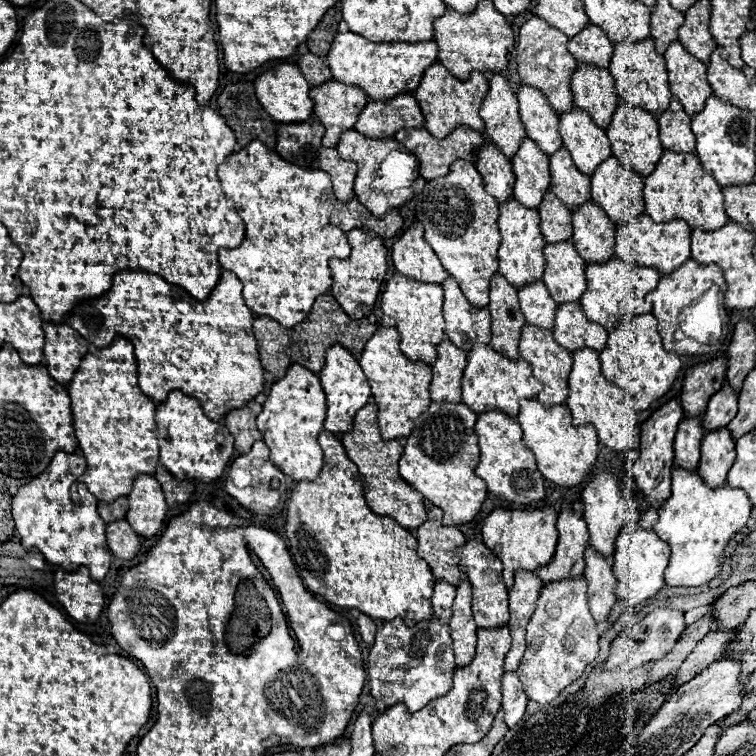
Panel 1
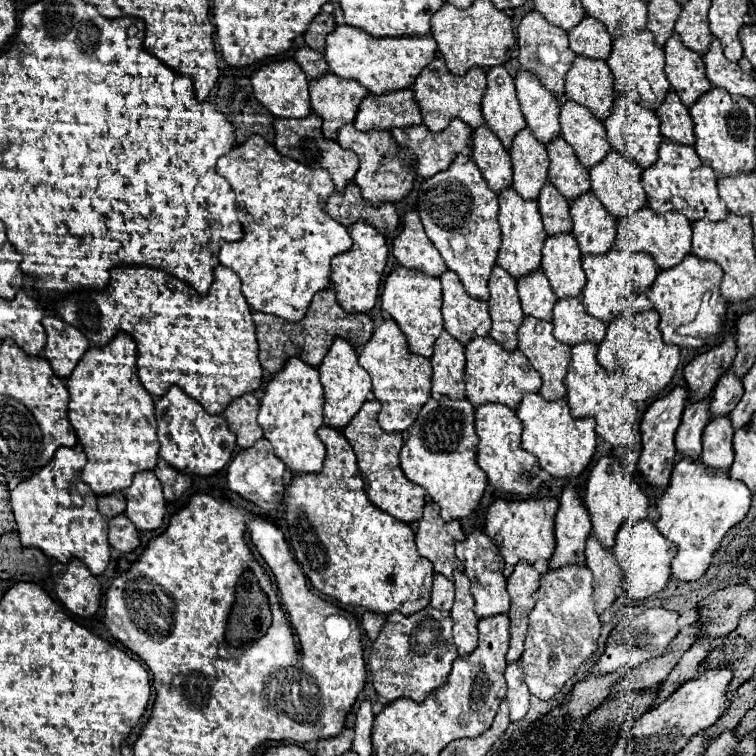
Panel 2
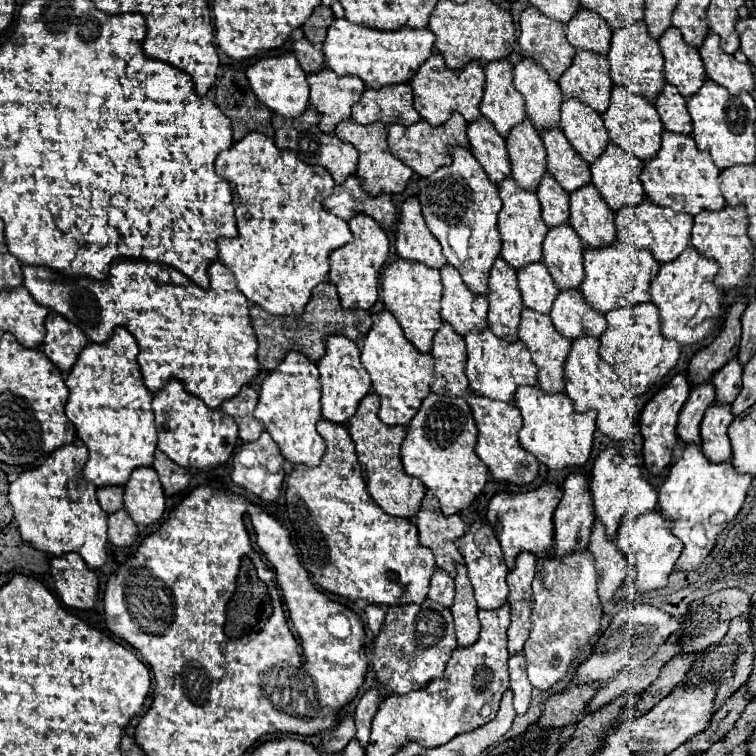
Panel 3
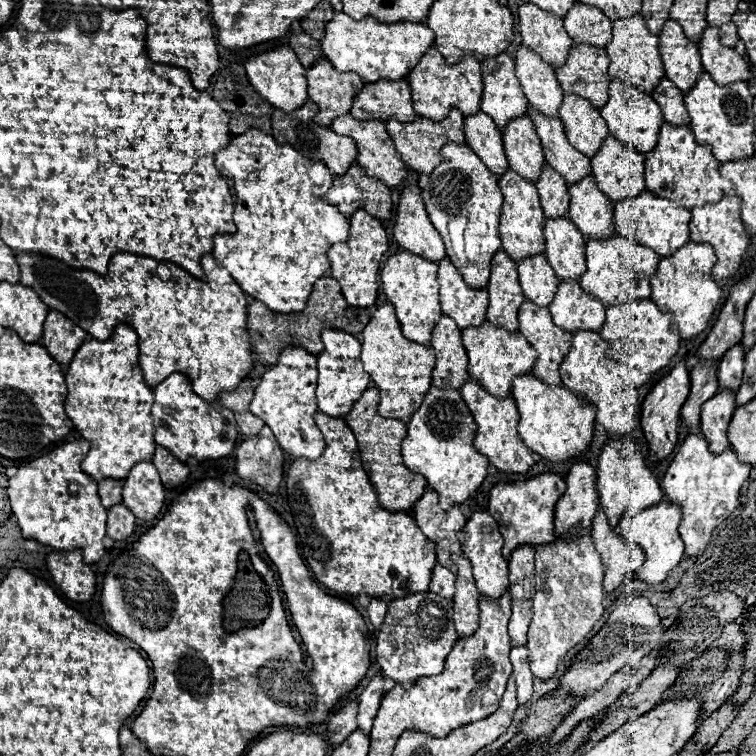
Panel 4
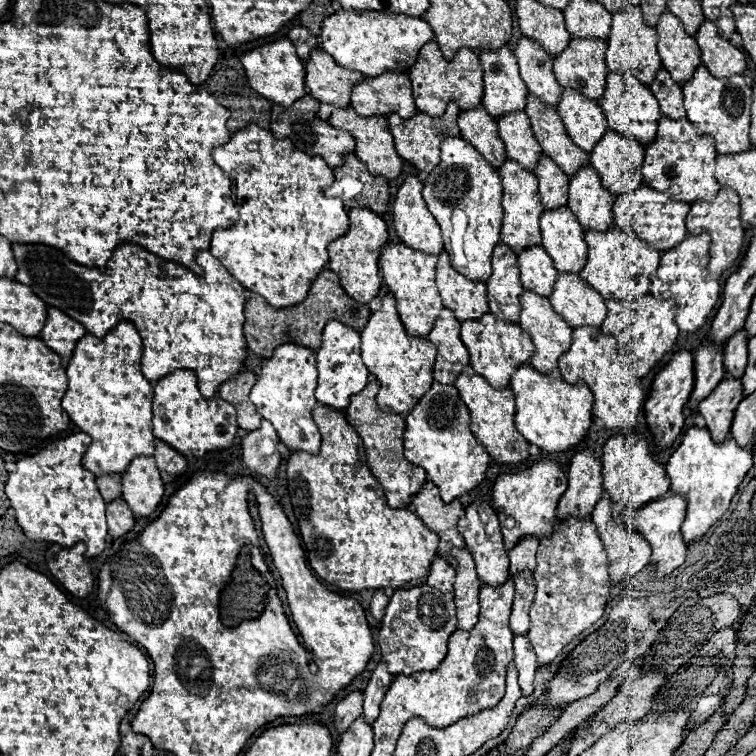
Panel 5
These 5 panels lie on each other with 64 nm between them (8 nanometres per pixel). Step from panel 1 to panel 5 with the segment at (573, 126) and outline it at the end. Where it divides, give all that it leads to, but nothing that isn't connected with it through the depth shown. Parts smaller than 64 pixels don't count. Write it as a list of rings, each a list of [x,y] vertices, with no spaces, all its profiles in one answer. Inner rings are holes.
[[[572,88],[564,90],[562,100],[558,104],[558,114],[572,142],[588,154],[600,142],[600,136],[604,136],[608,130],[608,122],[598,102],[586,98]]]

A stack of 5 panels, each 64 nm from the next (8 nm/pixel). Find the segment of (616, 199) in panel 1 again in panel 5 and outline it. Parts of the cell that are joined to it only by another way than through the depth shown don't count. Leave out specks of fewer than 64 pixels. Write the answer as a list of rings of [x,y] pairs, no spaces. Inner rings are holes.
[[[608,130],[590,154],[590,162],[598,172],[602,186],[610,194],[622,196],[622,192],[634,192],[642,184],[642,144],[628,140]]]

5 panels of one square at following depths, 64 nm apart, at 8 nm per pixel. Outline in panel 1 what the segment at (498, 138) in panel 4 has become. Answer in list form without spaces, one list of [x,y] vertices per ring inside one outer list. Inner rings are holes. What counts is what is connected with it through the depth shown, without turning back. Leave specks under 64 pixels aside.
[[[486,142],[484,148],[478,150],[476,168],[484,178],[486,190],[498,200],[498,204],[504,204],[506,200],[510,200],[514,190],[512,164],[506,156],[502,156],[502,152],[492,142]]]

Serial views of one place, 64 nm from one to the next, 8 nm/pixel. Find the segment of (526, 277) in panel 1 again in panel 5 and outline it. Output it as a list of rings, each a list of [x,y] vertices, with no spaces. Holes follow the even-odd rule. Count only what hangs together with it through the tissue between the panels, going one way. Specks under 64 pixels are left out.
[[[506,160],[502,170],[498,170],[502,186],[504,186],[504,198],[502,198],[502,206],[504,206],[504,218],[502,218],[502,242],[506,246],[510,246],[512,252],[520,254],[522,250],[530,248],[530,246],[540,246],[540,216],[544,212],[542,204],[540,204],[540,196],[538,196],[538,180],[532,172],[522,170],[518,164],[514,164],[512,160]]]

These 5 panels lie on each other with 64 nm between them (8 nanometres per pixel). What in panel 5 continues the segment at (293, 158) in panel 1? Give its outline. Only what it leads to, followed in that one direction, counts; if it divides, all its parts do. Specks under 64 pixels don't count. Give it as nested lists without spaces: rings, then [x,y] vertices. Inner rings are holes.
[[[308,94],[304,98],[300,98],[294,106],[290,108],[284,108],[284,106],[274,106],[272,108],[272,124],[270,124],[270,130],[272,134],[278,138],[278,140],[292,140],[292,144],[306,152],[308,156],[322,156],[326,160],[326,164],[330,168],[338,168],[344,164],[344,156],[346,154],[354,154],[354,146],[356,146],[356,140],[348,134],[348,132],[342,132],[342,130],[336,130],[332,128],[328,122],[324,120],[318,120],[316,114],[318,114],[318,100],[310,98]]]

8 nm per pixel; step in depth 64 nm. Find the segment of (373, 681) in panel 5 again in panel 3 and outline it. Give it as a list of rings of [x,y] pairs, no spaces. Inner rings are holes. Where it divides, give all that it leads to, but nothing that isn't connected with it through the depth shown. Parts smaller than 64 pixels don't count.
[[[372,688],[368,690],[358,706],[356,706],[356,712],[354,712],[354,722],[356,722],[356,728],[358,728],[358,734],[356,734],[356,740],[360,742],[362,748],[368,746],[368,740],[370,740],[370,724],[372,724],[372,718],[378,710],[378,702],[380,702],[380,690],[378,688]]]

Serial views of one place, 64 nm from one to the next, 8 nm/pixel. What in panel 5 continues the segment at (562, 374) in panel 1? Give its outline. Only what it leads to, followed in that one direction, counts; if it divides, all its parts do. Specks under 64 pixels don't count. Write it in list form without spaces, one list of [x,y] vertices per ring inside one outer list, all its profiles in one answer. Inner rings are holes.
[[[526,290],[526,292],[522,292],[520,302],[522,302],[522,312],[520,312],[520,322],[518,324],[524,328],[526,334],[530,334],[530,338],[534,342],[534,348],[536,348],[536,354],[532,356],[530,366],[534,366],[538,372],[552,374],[558,368],[558,358],[572,344],[572,328],[556,316],[556,312],[552,310],[552,306],[546,298],[540,298],[538,294]]]

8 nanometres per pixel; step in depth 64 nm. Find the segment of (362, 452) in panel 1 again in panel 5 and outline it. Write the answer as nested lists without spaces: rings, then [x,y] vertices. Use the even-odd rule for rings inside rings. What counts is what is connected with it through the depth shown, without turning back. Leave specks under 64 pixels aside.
[[[372,380],[360,394],[356,394],[350,400],[350,406],[346,408],[346,420],[354,426],[354,430],[358,432],[358,436],[362,438],[364,450],[366,450],[366,466],[370,468],[370,472],[376,476],[376,480],[380,482],[384,496],[386,496],[386,504],[392,508],[406,508],[410,504],[410,500],[422,490],[422,484],[426,484],[426,474],[422,468],[410,464],[402,450],[402,434],[404,434],[404,418],[400,414],[386,414],[378,410],[376,404],[376,394],[378,394],[380,384],[376,380]]]

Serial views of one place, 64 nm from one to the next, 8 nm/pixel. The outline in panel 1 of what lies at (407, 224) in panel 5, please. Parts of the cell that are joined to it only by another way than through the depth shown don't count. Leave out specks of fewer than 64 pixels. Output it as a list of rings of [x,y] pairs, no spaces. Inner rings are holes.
[[[414,224],[398,242],[394,242],[392,262],[396,272],[402,272],[402,276],[426,280],[426,284],[442,284],[448,276],[434,250],[426,244],[420,224]]]

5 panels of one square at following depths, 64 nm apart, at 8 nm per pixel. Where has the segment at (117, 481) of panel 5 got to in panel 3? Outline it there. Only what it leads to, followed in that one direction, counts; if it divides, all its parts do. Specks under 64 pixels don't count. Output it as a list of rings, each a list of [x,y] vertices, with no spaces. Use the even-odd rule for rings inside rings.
[[[106,486],[106,488],[100,488],[96,494],[98,494],[100,508],[102,508],[106,514],[118,512],[118,510],[124,508],[122,488],[120,488],[120,486]]]

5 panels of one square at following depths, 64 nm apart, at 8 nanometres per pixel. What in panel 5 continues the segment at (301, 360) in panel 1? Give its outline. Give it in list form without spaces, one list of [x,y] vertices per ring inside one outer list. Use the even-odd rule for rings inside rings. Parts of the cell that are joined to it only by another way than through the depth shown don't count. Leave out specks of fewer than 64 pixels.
[[[324,270],[314,282],[312,288],[306,296],[306,300],[298,306],[292,308],[282,308],[276,310],[272,308],[268,302],[262,300],[262,296],[252,294],[250,300],[246,302],[246,324],[244,324],[244,336],[248,340],[248,348],[260,356],[260,358],[270,358],[274,354],[274,350],[282,344],[298,344],[298,346],[306,346],[312,350],[320,348],[320,334],[324,330],[324,326],[330,320],[338,320],[354,330],[362,330],[368,324],[370,318],[370,310],[366,304],[360,304],[356,300],[352,300],[340,286],[338,276],[330,270]]]

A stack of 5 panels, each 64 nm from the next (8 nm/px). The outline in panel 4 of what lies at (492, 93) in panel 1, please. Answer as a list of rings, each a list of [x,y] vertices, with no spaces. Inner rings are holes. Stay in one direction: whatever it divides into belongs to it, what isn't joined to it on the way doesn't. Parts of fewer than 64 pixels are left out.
[[[508,54],[484,58],[482,76],[482,112],[488,114],[500,130],[504,130],[510,120],[522,118],[528,108],[528,100],[514,76],[514,60]]]

